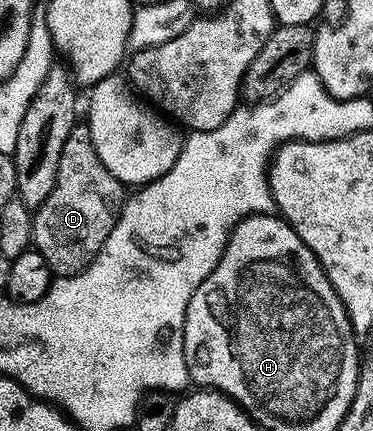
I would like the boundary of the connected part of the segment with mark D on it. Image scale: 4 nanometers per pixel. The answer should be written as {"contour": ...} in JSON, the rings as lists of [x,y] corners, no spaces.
{"contour":[[[77,122],[74,130],[70,130],[70,138],[66,138],[66,146],[62,146],[58,182],[32,217],[32,243],[35,251],[46,258],[53,274],[75,276],[92,263],[120,219],[125,199],[125,185],[102,166],[102,158],[98,158],[98,150],[94,150],[87,123]]]}

